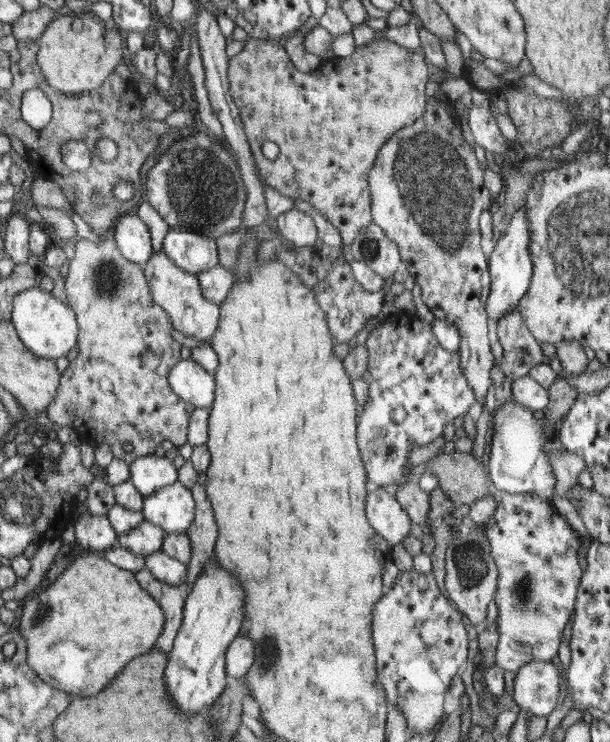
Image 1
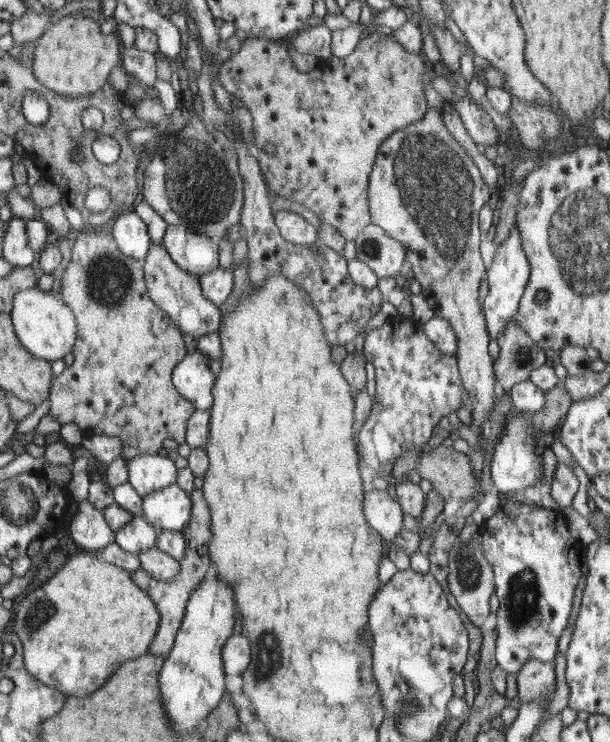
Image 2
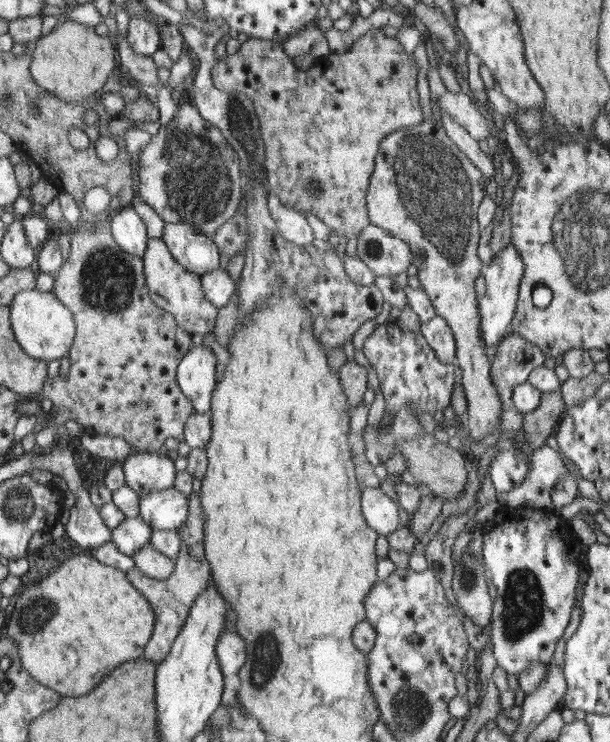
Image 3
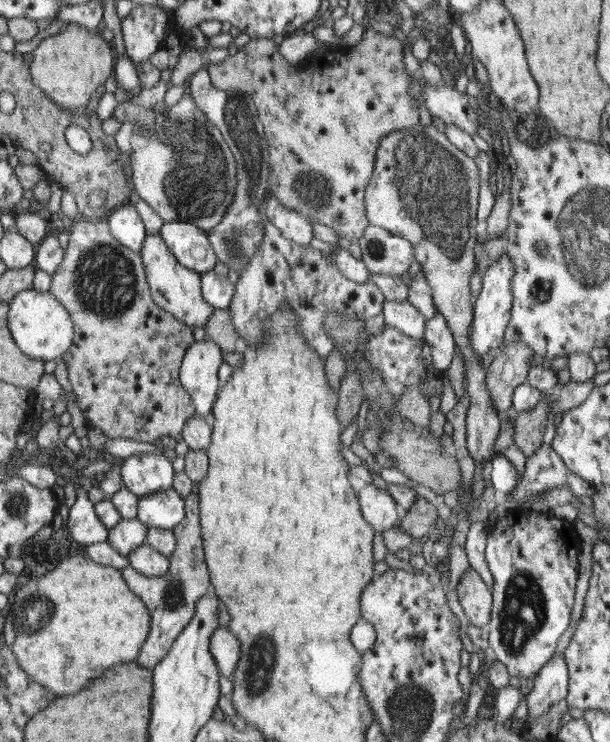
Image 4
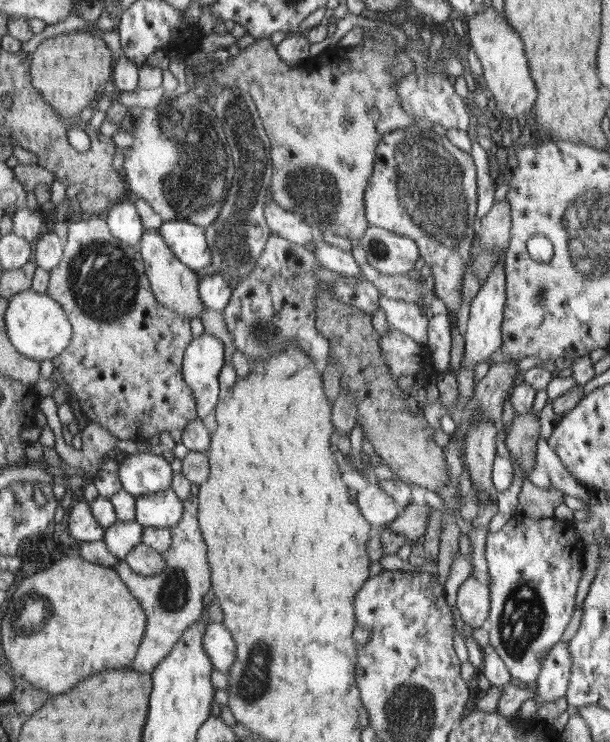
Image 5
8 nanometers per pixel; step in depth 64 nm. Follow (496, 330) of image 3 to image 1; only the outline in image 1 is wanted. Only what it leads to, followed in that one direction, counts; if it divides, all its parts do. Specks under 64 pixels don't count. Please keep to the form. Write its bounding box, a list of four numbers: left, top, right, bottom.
[486,207,532,325]

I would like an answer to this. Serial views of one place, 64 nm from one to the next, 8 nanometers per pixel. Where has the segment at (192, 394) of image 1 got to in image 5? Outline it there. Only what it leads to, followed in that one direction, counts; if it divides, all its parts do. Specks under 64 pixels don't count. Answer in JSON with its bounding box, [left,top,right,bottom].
[185,332,225,420]

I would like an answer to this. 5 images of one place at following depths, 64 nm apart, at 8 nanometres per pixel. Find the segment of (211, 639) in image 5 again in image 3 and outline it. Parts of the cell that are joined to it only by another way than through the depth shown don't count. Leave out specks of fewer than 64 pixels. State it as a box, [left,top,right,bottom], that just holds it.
[217,630,247,679]

